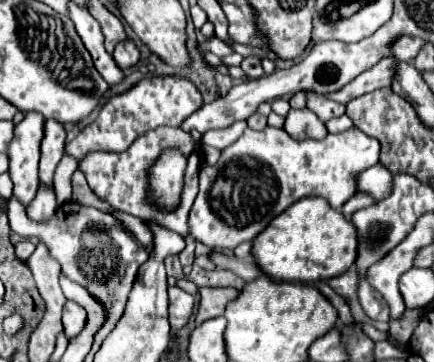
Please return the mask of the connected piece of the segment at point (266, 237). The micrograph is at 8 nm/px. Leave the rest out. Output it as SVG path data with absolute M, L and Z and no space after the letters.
M302 198L300 202L294 202L288 210L284 210L284 214L272 220L272 226L268 226L268 230L260 232L252 240L252 256L256 266L276 282L316 282L318 278L336 278L356 262L356 248L356 228L342 216L340 210L330 208L324 198Z

